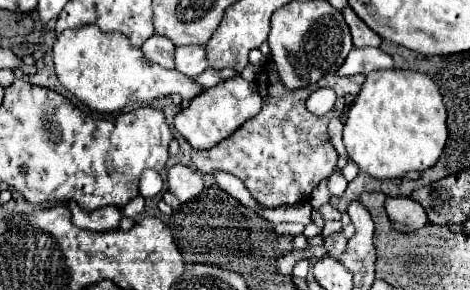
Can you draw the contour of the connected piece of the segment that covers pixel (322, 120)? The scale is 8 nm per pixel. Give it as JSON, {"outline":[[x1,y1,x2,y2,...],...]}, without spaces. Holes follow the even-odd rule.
{"outline":[[267,57,263,65,267,67,261,69,257,79,257,87,263,97,261,111,253,119,249,119,245,125,241,125,241,129,237,129,233,137,219,141,213,149,193,151,191,161,199,173,213,175,219,169,239,177,249,189,249,193,253,195,253,199,265,207,273,209,281,205,307,203,315,185,327,179,333,173,333,167,337,165,337,153,333,145,329,143,327,123,331,121,331,117,339,117,345,111,345,105,343,105,345,93,357,95,365,81,365,75,337,77,335,73,329,73,317,85,289,93,281,85,273,61],[319,87,331,87,337,93,335,107,323,117,309,113,305,107,307,97,313,93,313,89,319,89]]}

